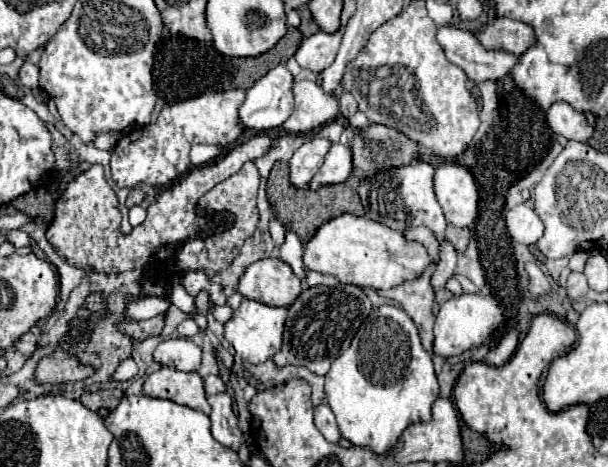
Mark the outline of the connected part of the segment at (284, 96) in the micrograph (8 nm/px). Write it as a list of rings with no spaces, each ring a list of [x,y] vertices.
[[[276,65],[270,69],[262,79],[258,79],[248,91],[244,103],[238,107],[238,119],[242,129],[252,129],[252,131],[268,131],[280,127],[294,111],[294,99],[292,99],[292,73],[288,71],[286,65]]]

